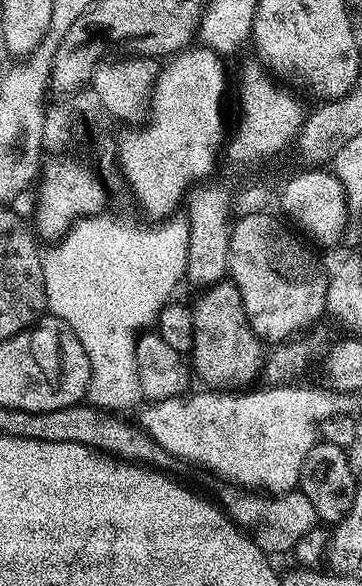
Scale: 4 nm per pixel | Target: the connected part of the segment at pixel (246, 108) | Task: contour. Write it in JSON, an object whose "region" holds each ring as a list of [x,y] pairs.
{"region":[[[254,63],[239,72],[239,125],[225,144],[225,156],[235,164],[255,164],[285,151],[290,144],[292,147],[305,119],[302,102],[289,89],[282,88],[262,63]]]}

